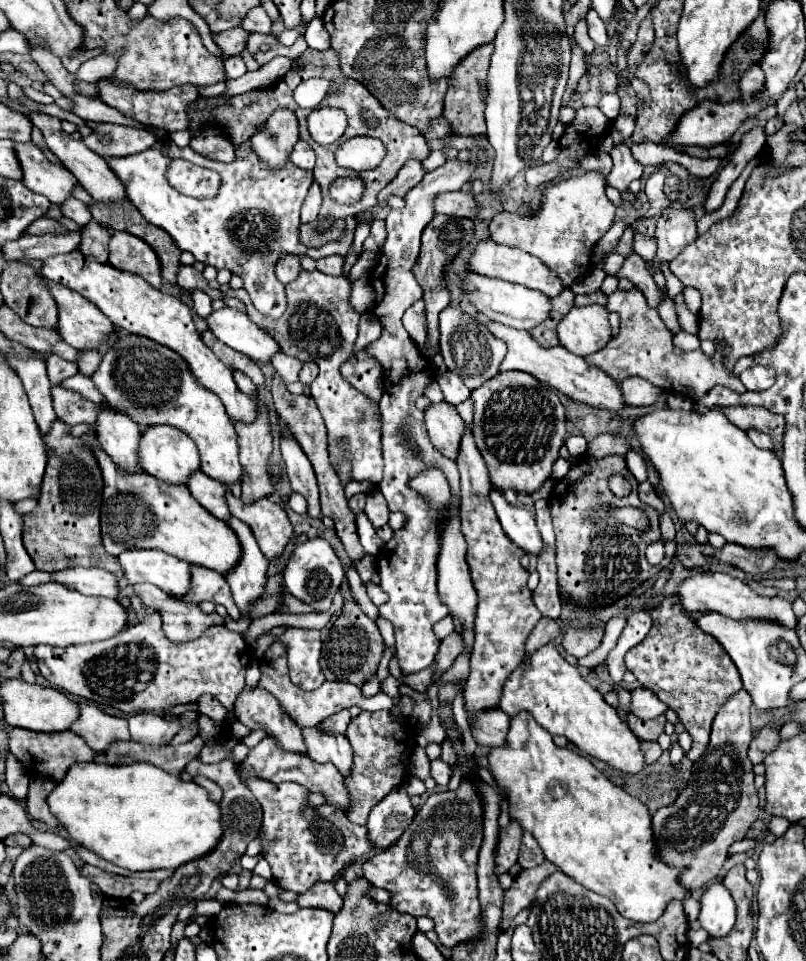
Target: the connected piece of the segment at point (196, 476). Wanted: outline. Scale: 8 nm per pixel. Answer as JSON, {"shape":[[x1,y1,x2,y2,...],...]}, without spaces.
{"shape":[[194,472,188,482,190,494,216,518,228,522,230,520,230,510,226,504,226,488,224,484,212,480,204,472]]}

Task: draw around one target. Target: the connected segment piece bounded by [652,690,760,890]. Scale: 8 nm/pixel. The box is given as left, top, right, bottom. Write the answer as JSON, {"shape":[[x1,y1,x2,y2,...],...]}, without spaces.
{"shape":[[744,690,728,698,712,722,710,744,700,756,704,764,698,760,692,768,688,788,680,792,672,806,660,808,652,816,658,854,666,864,680,868,682,884,688,890,702,888,716,880,728,858,728,846,742,840,758,818,758,792,754,788,754,772,748,758,752,740,750,708,750,696]]}

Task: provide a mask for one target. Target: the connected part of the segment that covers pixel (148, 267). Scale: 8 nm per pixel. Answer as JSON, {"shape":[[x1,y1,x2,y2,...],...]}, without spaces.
{"shape":[[112,232,108,250,110,250,108,256,110,266,142,276,150,286,162,288,158,256,154,254,154,250,150,250,150,246,146,246,146,242,126,232]]}

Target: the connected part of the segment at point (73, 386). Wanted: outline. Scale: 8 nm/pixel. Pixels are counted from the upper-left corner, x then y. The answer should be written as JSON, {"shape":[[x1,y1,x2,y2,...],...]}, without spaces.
{"shape":[[82,372,66,378,64,380,64,388,70,388,70,390,80,392,86,400,92,400,94,404,102,404,104,402,102,392,98,392,98,388,94,388,94,382,90,380,90,376,84,376]]}

